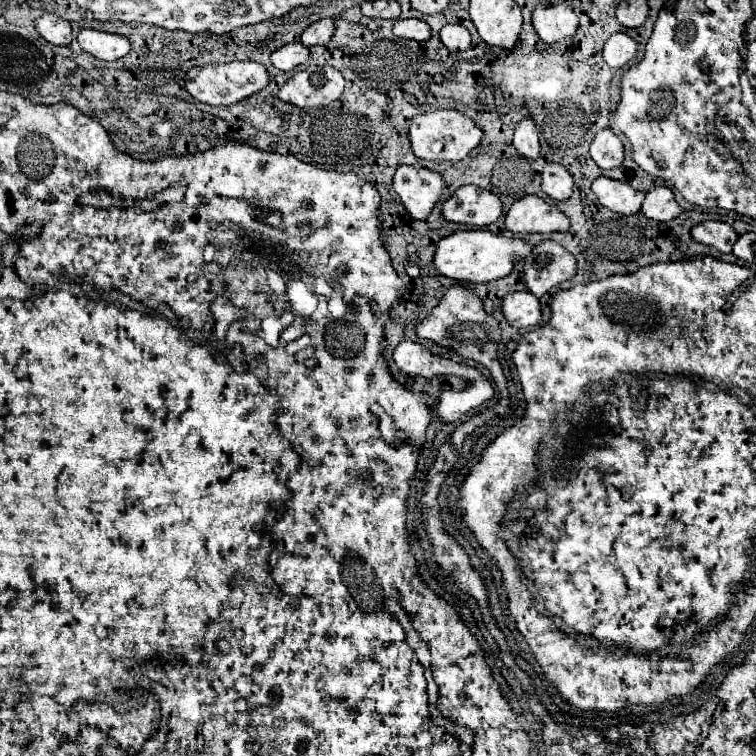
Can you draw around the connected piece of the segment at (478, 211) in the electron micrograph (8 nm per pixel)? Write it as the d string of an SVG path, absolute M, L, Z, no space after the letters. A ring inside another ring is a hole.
M464 185L452 193L442 205L442 217L460 225L486 227L494 223L502 213L502 201L486 189L476 185Z

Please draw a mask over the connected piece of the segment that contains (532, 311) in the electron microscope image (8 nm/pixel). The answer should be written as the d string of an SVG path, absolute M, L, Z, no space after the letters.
M528 291L510 293L502 299L502 313L516 329L534 327L540 323L540 301Z

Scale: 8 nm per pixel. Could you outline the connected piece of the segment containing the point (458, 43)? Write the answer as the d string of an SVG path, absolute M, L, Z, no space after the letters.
M460 23L444 25L440 31L440 39L450 51L466 51L470 47L470 31Z

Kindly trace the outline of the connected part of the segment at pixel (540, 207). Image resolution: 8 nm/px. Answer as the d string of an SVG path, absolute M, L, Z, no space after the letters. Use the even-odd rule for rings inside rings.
M524 195L514 201L506 213L504 227L512 233L554 233L568 231L570 221L554 203L548 203L536 195Z

